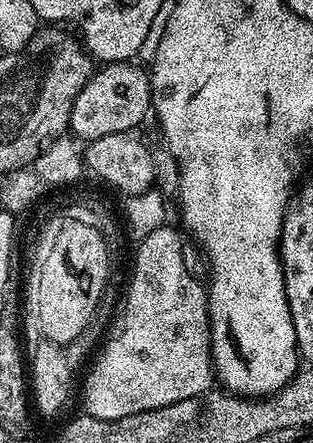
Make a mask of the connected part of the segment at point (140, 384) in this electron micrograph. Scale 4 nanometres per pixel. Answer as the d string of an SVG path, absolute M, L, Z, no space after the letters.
M166 224L155 228L155 232L136 243L137 255L133 258L133 275L129 278L125 311L117 326L118 334L110 333L104 339L92 359L93 367L89 375L84 375L79 390L79 402L85 405L84 413L90 418L123 420L123 416L135 416L135 412L147 412L175 404L179 400L191 400L191 396L200 396L214 389L213 349L209 339L209 296L202 279L200 282L185 263L182 231L172 230L171 226Z

